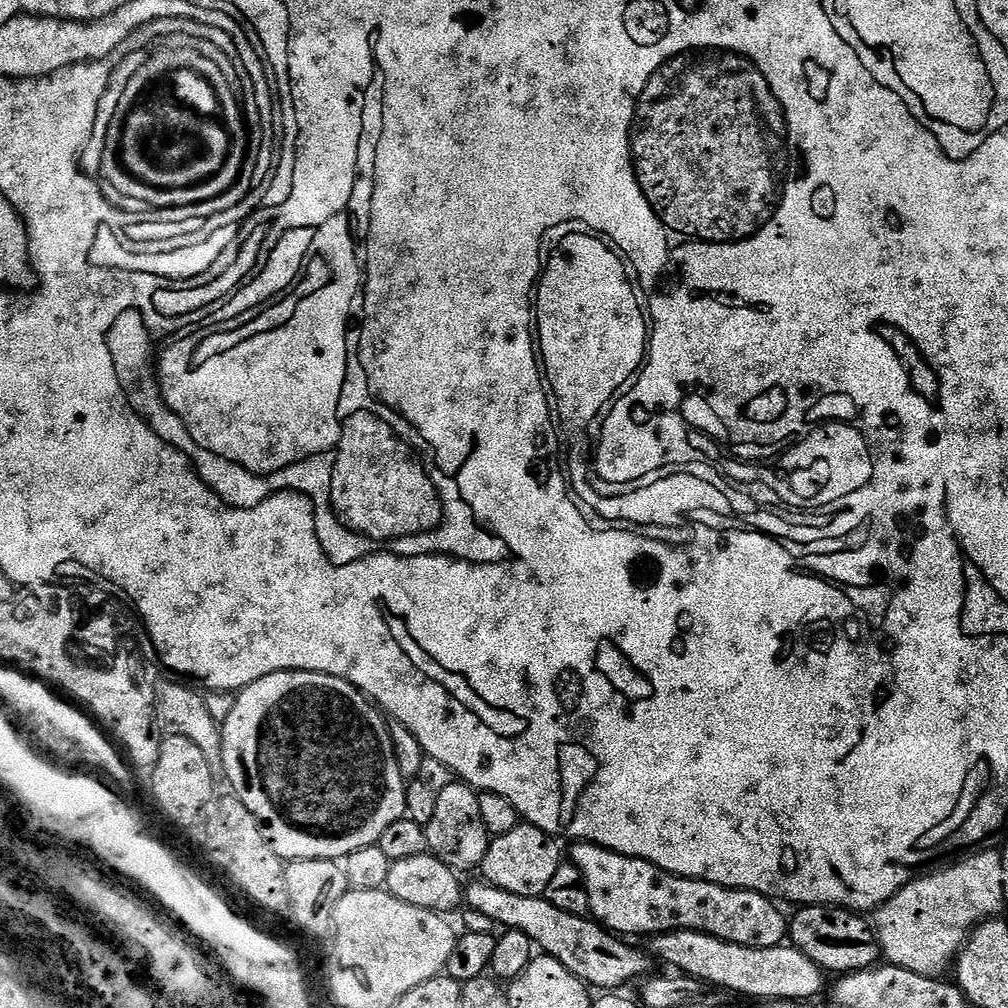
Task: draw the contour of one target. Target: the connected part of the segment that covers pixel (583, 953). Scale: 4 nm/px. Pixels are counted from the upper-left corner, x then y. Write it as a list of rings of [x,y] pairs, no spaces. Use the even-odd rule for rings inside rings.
[[[487,882],[479,883],[467,885],[468,908],[494,918],[501,929],[526,934],[543,955],[553,956],[558,962],[562,962],[562,966],[566,966],[570,974],[593,989],[620,990],[623,989],[620,988],[623,984],[628,984],[631,980],[643,981],[653,971],[653,957],[645,949],[644,953],[642,949],[635,948],[632,945],[635,943],[609,932],[595,919],[566,914],[566,910],[558,910],[558,906],[554,906],[543,896],[522,898],[522,894],[510,894],[510,890],[495,888]]]

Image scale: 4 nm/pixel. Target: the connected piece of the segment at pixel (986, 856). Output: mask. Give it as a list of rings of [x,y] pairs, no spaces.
[[[996,850],[979,852],[977,856],[963,857],[957,862],[957,864],[951,865],[947,868],[933,870],[927,874],[921,875],[919,878],[912,880],[898,894],[894,894],[892,900],[888,900],[883,906],[877,908],[874,913],[876,939],[880,942],[880,948],[887,963],[896,964],[899,968],[905,968],[906,970],[914,970],[914,974],[935,976],[937,978],[943,977],[945,973],[947,973],[944,971],[946,971],[947,968],[949,971],[950,965],[957,959],[957,957],[959,957],[961,948],[967,944],[970,933],[979,928],[981,924],[1001,915],[1000,911],[1004,908],[1004,860],[999,856],[1000,854],[1001,853]]]

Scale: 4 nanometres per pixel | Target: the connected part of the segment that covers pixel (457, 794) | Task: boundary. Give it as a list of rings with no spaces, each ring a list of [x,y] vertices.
[[[453,782],[446,790],[438,792],[437,809],[434,818],[424,825],[428,852],[438,857],[446,866],[455,868],[457,873],[472,872],[483,865],[490,837],[486,830],[486,821],[482,818],[480,793],[469,784]]]

